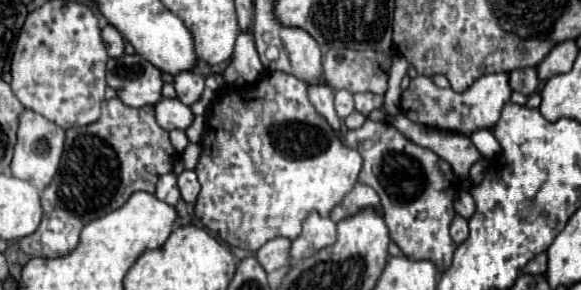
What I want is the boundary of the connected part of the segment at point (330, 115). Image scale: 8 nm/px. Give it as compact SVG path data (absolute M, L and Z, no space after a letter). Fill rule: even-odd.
M312 85L308 87L310 103L316 107L316 111L330 123L330 127L338 133L340 131L340 119L334 111L334 93L328 85Z

